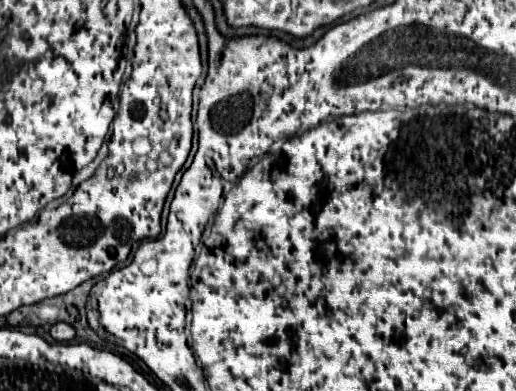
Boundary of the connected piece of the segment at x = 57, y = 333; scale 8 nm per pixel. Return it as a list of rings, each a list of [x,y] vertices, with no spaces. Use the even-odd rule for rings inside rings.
[[[56,322],[56,324],[50,326],[50,336],[58,342],[68,342],[76,336],[76,330],[66,322]]]

